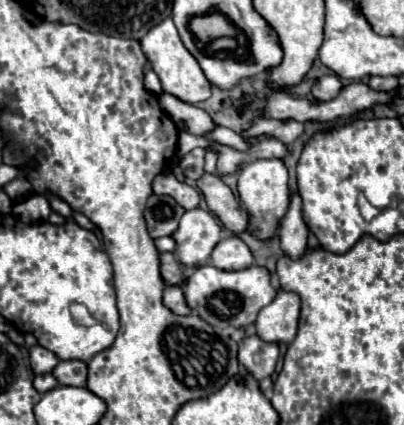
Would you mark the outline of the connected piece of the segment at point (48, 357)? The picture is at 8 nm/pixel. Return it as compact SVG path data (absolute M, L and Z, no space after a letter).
M36 345L36 347L30 347L30 363L34 373L50 373L58 365L58 357L48 349Z

